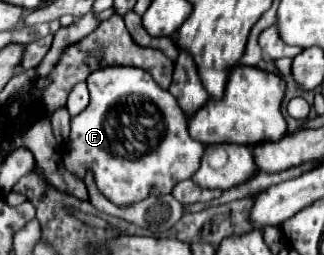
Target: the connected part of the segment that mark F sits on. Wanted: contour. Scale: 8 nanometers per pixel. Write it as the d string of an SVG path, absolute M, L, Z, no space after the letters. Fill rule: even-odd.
M105 67L87 79L91 101L85 111L71 119L71 135L69 147L63 155L63 163L67 169L83 177L85 169L93 169L95 183L99 191L115 205L137 203L147 197L159 197L171 193L173 185L183 179L189 179L195 169L199 169L199 161L203 157L205 145L191 139L187 131L187 115L179 107L177 99L169 95L169 91L155 85L153 77L137 67Z

